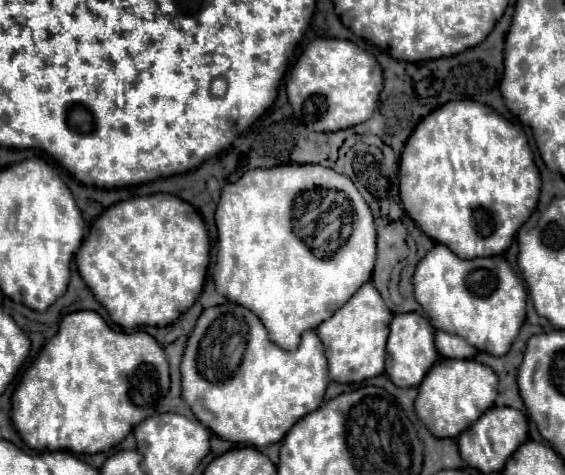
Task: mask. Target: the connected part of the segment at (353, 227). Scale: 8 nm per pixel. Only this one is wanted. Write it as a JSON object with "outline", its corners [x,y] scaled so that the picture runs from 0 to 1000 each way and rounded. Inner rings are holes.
{"outline":[[[501,345],[501,349],[487,349],[476,358],[441,358],[437,366],[430,366],[430,375],[423,375],[423,383],[416,387],[402,387],[391,404],[391,421],[381,446],[381,467],[384,467],[384,484],[388,484],[388,509],[384,509],[384,560],[381,560],[381,602],[384,615],[395,619],[405,636],[434,644],[441,653],[448,653],[448,661],[455,661],[455,669],[462,669],[465,686],[476,699],[476,716],[487,720],[490,728],[497,728],[501,737],[526,737],[529,720],[533,720],[533,703],[540,695],[558,695],[568,678],[582,674],[646,594],[653,594],[660,560],[664,560],[664,539],[667,539],[667,522],[664,522],[664,467],[660,467],[660,451],[650,434],[650,425],[639,417],[639,404],[628,396],[628,387],[611,375],[607,366],[596,366],[586,354],[572,354],[565,345]]]}

